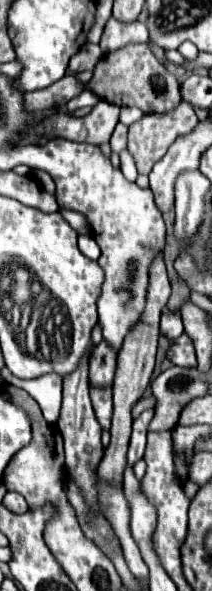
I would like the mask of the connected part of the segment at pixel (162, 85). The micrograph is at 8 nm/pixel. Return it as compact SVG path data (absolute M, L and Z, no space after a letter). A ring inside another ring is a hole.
M128 43L118 51L102 55L98 65L94 67L94 75L88 81L86 89L92 91L98 99L106 99L114 105L136 105L144 113L164 113L172 111L180 101L178 81L168 69L154 57L148 43Z

